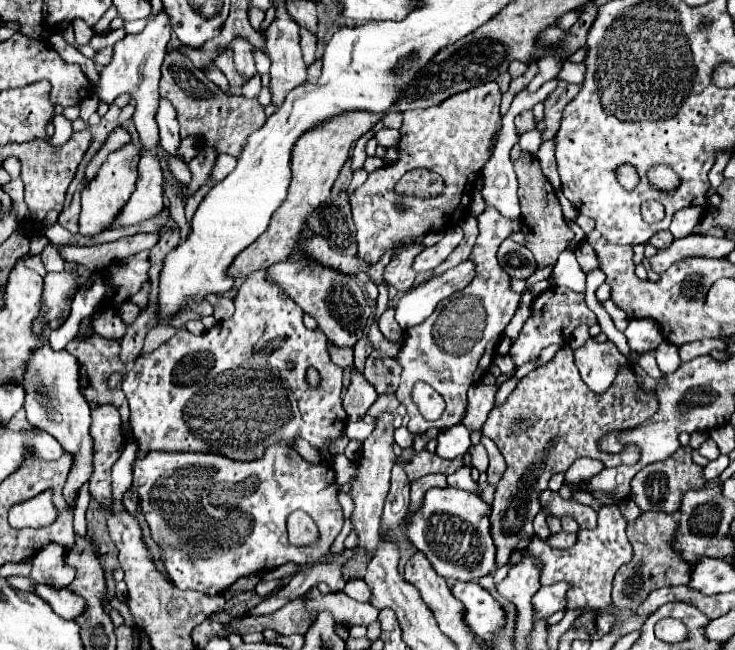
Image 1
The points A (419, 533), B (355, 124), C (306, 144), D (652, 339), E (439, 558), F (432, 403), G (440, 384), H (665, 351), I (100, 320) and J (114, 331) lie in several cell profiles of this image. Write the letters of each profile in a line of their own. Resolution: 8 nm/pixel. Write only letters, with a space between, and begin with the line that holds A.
A E
B C
D
F
G
H
I J

